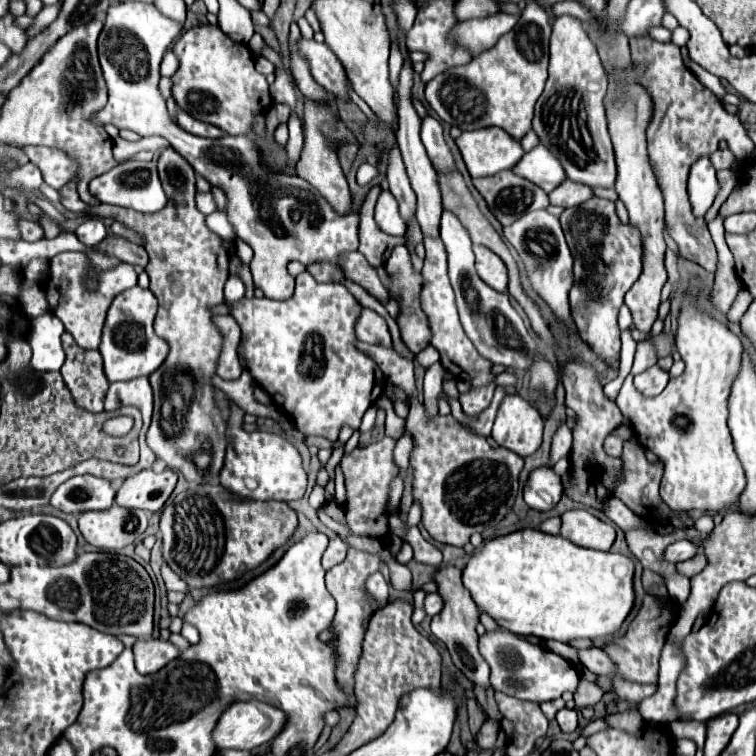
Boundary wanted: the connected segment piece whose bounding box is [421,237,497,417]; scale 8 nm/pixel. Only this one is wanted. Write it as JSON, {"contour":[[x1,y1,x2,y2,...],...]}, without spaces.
{"contour":[[423,237,423,245,425,245,425,267,423,267,423,291,421,291,421,307,427,315,429,321,429,329,431,329,431,345,439,351,441,355,441,365,445,367,445,371,449,371,455,379,463,379,471,385,471,389,467,393,461,393,459,401,463,405,463,413,467,417,477,417,479,413,483,413,495,393,495,373,493,373,493,363,489,359,483,359,475,345,471,343,471,339,467,337,467,333,461,327,459,321,459,313,457,313,457,305,455,305,455,295,449,283,449,275,447,275,447,251,445,245,441,241,441,237]]}

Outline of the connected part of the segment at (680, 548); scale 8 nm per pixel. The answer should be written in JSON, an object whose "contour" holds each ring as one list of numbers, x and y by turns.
{"contour":[[687,539,683,541,675,541,671,547,667,547,667,561,673,561,673,563,679,563,679,561,687,561,691,557,695,557,699,553,699,547]]}

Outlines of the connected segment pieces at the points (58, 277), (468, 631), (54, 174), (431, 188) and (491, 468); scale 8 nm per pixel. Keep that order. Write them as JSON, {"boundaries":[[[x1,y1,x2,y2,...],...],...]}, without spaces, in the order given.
{"boundaries":[[[59,253,49,262,49,281,45,281,45,295,49,301,49,311,61,319,65,329,75,337,77,345,85,349,99,349,101,343,101,329,105,323,105,313,121,291,137,285,137,273,133,265,119,263,113,269,101,271,97,277,97,287,89,289,83,279,87,279,87,255,83,253]],[[441,567,437,571,437,577,435,577,437,585,439,585,439,593,443,595,445,599,445,607,439,615,433,617,431,621,431,631,435,637,439,637,451,657,453,657,453,663,455,667,475,685,481,685,485,691,491,689,491,683,489,683,489,663,483,659,483,655,479,653,479,635,475,631,475,627,479,625,479,607,475,605,471,593,465,589,463,581,461,581,461,569,455,569,455,567]],[[25,145,21,151,29,157,33,165,37,165,43,173,43,179,51,187,63,187,67,181,71,181,77,175,75,161,67,159,63,151,49,149,49,147,37,147,37,145]],[[405,63,399,75,399,129,397,129,397,143,407,167,407,175,411,179,411,187,417,195,417,221,421,225,423,235,437,235,439,233,439,219,443,213,441,203,441,189,439,189,439,177,437,171,431,167,431,161,427,157,427,151,421,143,421,119,415,115,415,109,411,107,411,85,413,85,413,67,411,63]],[[359,341,359,349,373,355,385,377,407,391,411,411,405,431,411,431,415,439,415,449,411,453,413,497,423,507,423,527,435,541,463,547,473,533,483,533,509,513,519,491,523,459,509,449,491,447,483,435,473,433,453,415,429,417,425,405,416,398,414,364,397,353,393,345,383,347]]]}

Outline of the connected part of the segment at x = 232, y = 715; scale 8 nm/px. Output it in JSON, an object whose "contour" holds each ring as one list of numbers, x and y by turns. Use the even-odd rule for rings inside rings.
{"contour":[[239,701,233,703,217,721,213,741,217,743,219,749,253,749,273,741,275,735,279,735,285,725,287,725,287,713,283,713,281,709,267,705,263,701]]}

